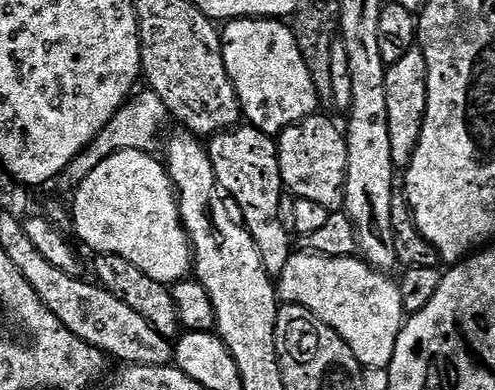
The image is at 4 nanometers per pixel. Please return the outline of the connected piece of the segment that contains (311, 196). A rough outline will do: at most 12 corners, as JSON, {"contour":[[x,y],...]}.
{"contour":[[323,114],[280,132],[296,199],[344,205],[348,140]]}

